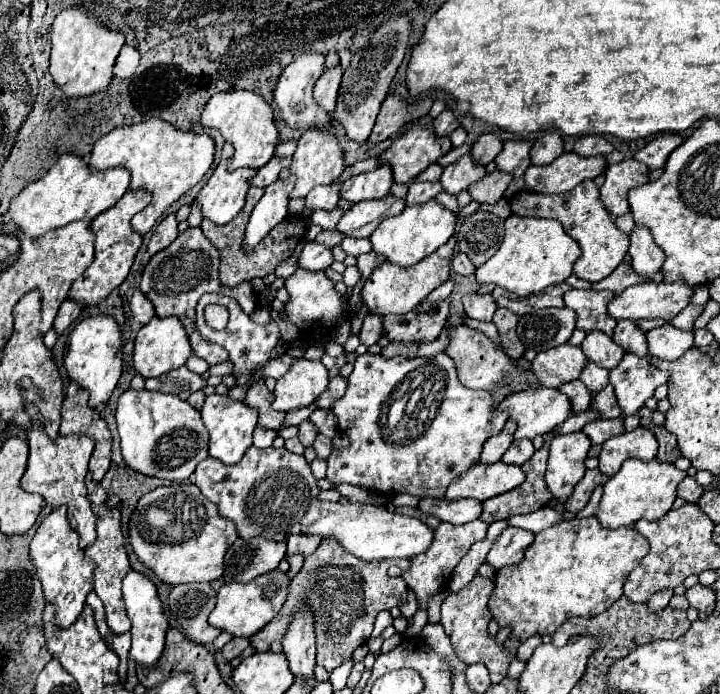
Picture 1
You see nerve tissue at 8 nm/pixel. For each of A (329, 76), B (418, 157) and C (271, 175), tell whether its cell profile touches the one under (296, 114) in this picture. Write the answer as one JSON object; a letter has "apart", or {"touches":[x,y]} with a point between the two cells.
{"A":{"touches":[316,99]},"B":"apart","C":"apart"}

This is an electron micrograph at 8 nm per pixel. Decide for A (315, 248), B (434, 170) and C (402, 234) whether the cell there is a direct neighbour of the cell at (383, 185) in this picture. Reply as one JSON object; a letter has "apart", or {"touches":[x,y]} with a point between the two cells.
{"A":"apart","B":"apart","C":"apart"}

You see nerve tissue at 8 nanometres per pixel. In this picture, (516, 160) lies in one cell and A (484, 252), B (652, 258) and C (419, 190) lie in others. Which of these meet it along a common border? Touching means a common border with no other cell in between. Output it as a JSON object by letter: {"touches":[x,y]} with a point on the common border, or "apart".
{"A":"apart","B":"apart","C":"apart"}

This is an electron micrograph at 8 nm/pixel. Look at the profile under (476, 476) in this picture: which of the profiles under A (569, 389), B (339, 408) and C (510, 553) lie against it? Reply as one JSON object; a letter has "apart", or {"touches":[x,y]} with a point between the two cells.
{"A":"apart","B":{"touches":[459,476]},"C":"apart"}

